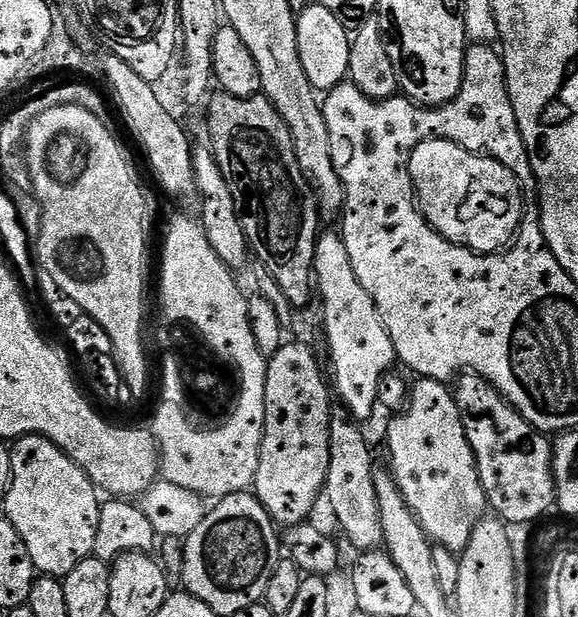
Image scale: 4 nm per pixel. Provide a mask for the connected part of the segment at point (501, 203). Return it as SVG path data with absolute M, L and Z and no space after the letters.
M433 138L422 141L413 149L407 162L407 170L414 186L415 201L425 220L446 242L466 247L478 254L493 254L507 249L511 238L521 226L522 194L519 177L494 158L468 152L455 141Z

